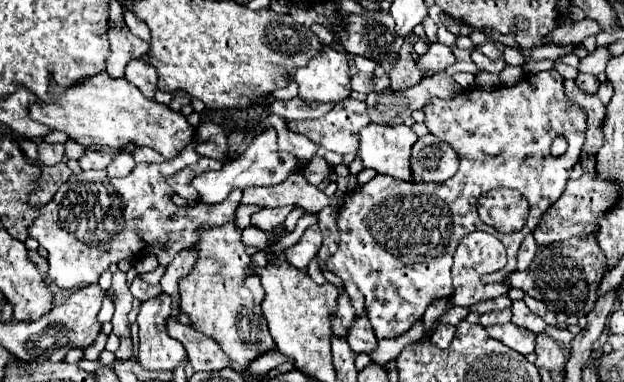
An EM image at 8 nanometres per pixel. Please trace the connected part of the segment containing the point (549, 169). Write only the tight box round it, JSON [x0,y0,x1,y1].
[328,70,586,338]

